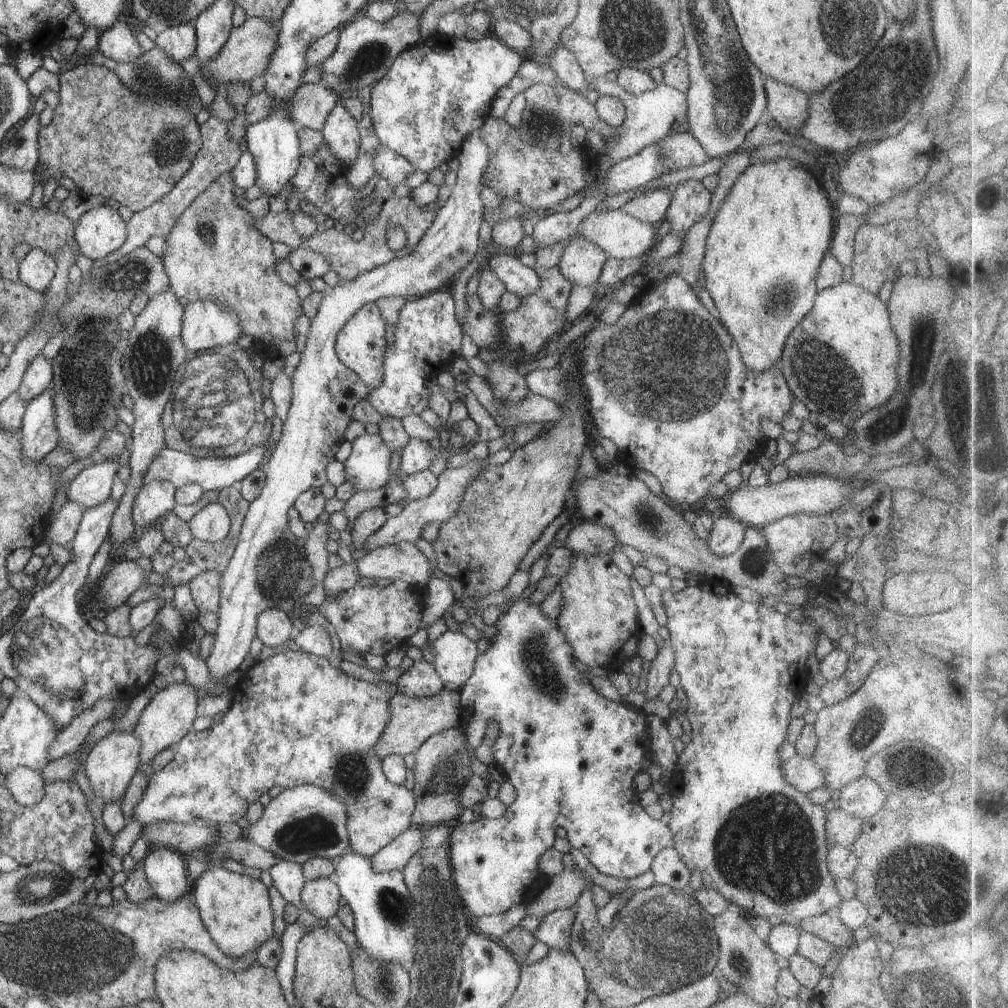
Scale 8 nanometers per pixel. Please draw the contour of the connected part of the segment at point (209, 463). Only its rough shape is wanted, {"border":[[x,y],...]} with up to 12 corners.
{"border":[[270,445],[229,457],[160,450],[144,482],[189,483],[204,491],[238,485]]}

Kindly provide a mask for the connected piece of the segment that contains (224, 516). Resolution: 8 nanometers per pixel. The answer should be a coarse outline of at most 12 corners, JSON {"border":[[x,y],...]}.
{"border":[[210,502],[187,523],[194,541],[228,536],[231,519]]}

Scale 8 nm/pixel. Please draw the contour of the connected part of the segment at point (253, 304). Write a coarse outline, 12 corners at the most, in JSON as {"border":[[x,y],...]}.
{"border":[[220,174],[168,232],[177,298],[216,298],[271,358],[296,351],[294,286]]}

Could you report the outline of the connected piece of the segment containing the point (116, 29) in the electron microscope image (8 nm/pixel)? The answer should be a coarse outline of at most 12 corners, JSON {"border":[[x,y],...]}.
{"border":[[123,15],[99,36],[110,60],[136,62],[144,54]]}

